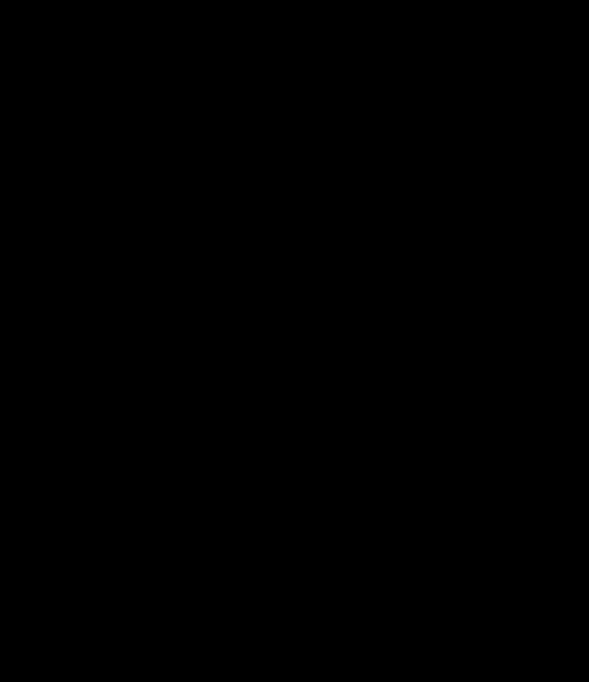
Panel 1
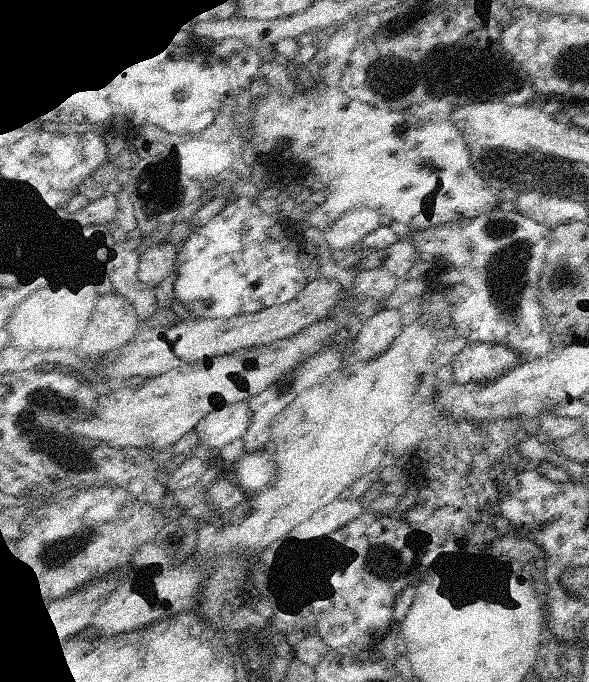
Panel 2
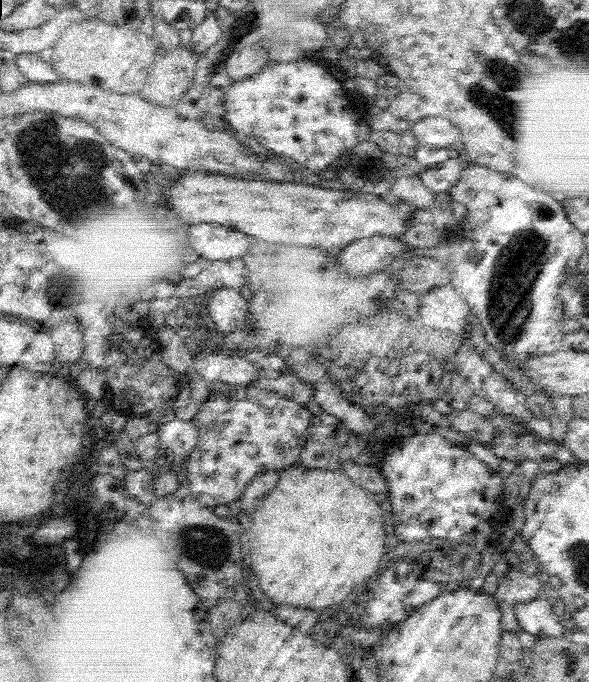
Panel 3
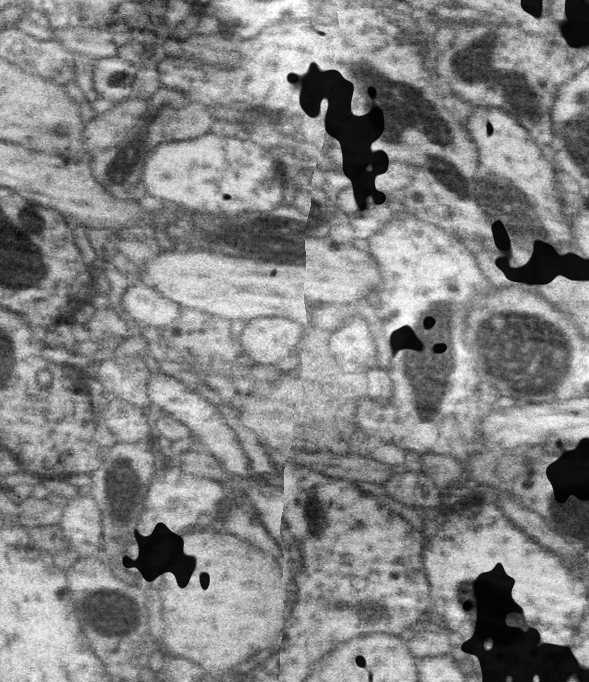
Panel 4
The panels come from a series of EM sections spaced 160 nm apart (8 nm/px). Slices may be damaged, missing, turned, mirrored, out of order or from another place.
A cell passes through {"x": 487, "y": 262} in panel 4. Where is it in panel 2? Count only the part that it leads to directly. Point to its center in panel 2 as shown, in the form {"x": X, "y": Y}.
{"x": 554, "y": 212}

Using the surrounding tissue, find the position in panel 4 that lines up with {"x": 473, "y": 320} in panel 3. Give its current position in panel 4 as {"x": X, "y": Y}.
{"x": 395, "y": 369}

